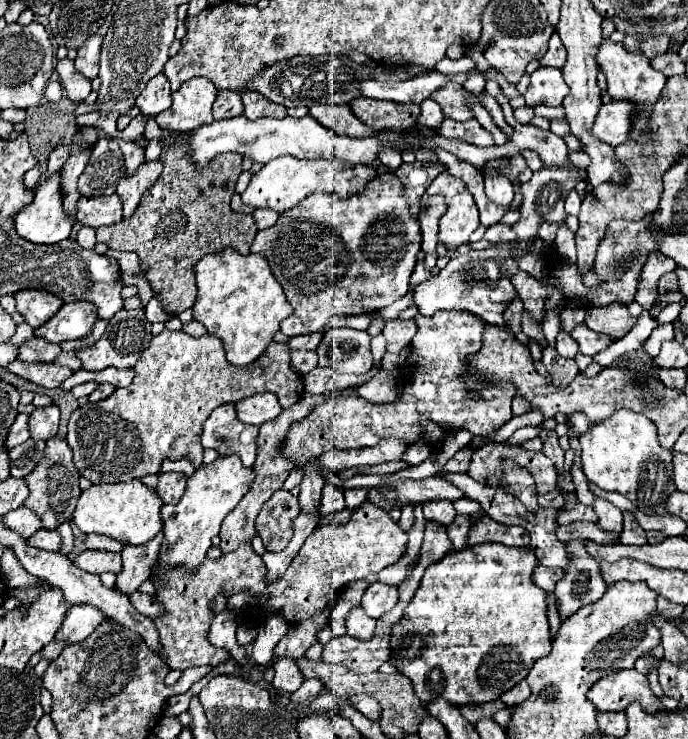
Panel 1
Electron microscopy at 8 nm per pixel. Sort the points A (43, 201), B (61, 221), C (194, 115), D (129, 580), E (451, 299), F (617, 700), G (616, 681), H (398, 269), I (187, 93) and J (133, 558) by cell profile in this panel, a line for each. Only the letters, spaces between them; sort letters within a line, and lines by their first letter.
A B
C I
D J
E
F G
H

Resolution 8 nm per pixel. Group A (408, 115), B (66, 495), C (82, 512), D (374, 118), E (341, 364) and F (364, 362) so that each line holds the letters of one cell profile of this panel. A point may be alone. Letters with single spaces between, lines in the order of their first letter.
A D
B
C
E F

